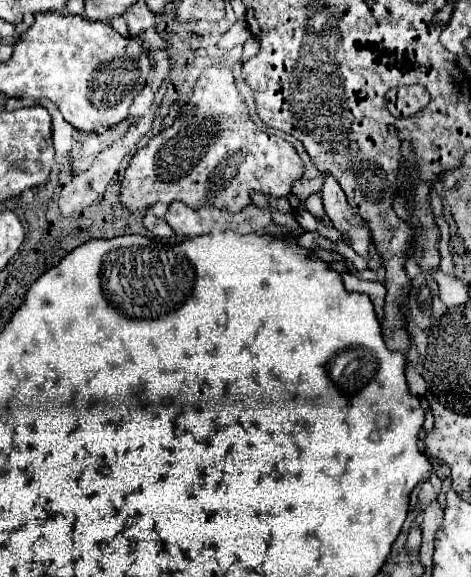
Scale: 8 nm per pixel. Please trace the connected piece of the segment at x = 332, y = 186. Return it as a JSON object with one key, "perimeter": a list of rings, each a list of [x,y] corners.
{"perimeter":[[[327,177],[321,189],[323,195],[323,207],[327,217],[333,221],[335,229],[347,233],[351,237],[351,247],[363,255],[369,257],[369,245],[371,245],[371,233],[365,219],[351,209],[347,203],[347,197],[341,189],[341,185],[335,181],[335,177]]]}

